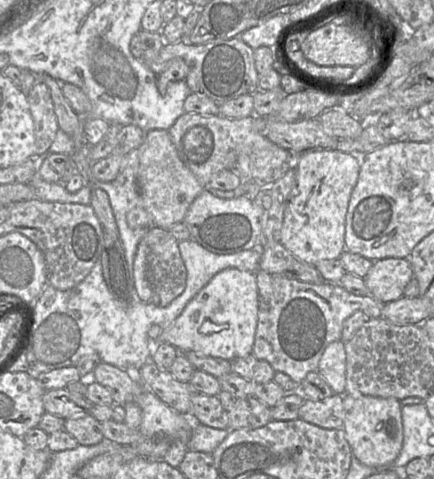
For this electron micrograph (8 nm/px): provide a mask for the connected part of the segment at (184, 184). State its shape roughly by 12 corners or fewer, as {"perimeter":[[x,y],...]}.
{"perimeter":[[148,131],[137,182],[151,225],[182,222],[204,188],[168,131]]}

